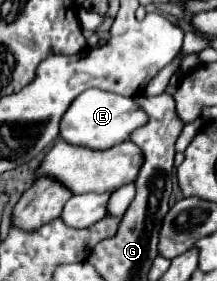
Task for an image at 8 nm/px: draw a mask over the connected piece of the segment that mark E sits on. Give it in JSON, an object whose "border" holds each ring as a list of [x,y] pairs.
{"border":[[[87,89],[87,93],[81,93],[69,107],[69,111],[61,119],[61,137],[67,143],[83,145],[91,149],[107,149],[117,143],[123,143],[131,137],[131,133],[143,123],[147,123],[149,117],[135,105],[135,99],[123,97],[119,93],[107,93],[99,89]]]}

